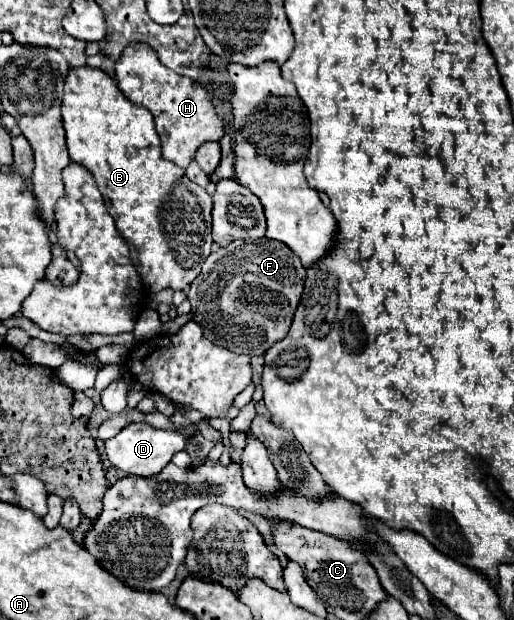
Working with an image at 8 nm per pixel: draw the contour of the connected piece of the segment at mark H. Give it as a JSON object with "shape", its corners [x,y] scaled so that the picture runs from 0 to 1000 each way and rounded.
{"shape":[[[265,68],[257,74],[245,74],[237,84],[233,97],[226,100],[222,110],[222,126],[230,142],[241,148],[253,165],[284,171],[300,194],[304,194],[304,213],[315,226],[315,252],[319,258],[331,258],[346,265],[350,271],[366,271],[370,261],[377,258],[381,242],[397,229],[428,226],[436,219],[436,197],[420,184],[401,145],[393,142],[389,132],[350,123],[335,113],[327,113],[304,81],[280,68]]]}

